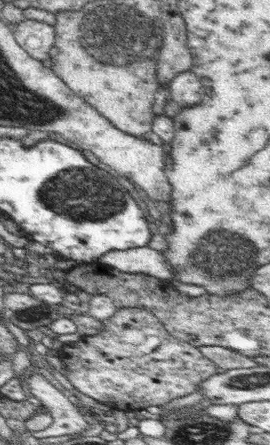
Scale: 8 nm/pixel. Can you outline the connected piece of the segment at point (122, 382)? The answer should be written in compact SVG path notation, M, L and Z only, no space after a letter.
M117 308L116 313L107 320L103 320L103 331L95 335L82 335L82 337L71 343L65 343L59 350L60 360L63 362L64 367L67 369L66 377L70 380L70 383L81 393L96 399L97 401L109 405L111 408L120 408L125 412L129 412L135 409L146 409L148 406L162 406L168 401L173 401L177 397L183 397L184 395L189 395L189 393L197 390L199 383L209 379L211 375L217 373L217 366L213 361L207 359L199 348L196 348L191 343L177 339L173 337L168 331L163 323L161 323L159 317L154 315L153 312L146 310L145 308Z

